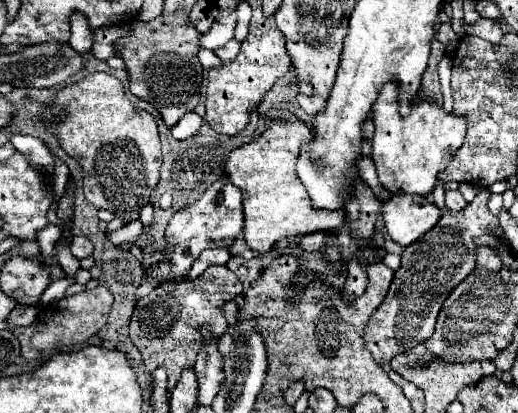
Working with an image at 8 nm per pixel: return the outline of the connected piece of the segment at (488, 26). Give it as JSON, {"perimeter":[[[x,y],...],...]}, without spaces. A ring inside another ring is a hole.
{"perimeter":[[[462,19],[462,29],[466,35],[476,35],[476,37],[482,37],[490,43],[498,43],[502,39],[502,29],[496,21],[490,21],[490,19],[478,19],[474,23],[468,23]]]}

